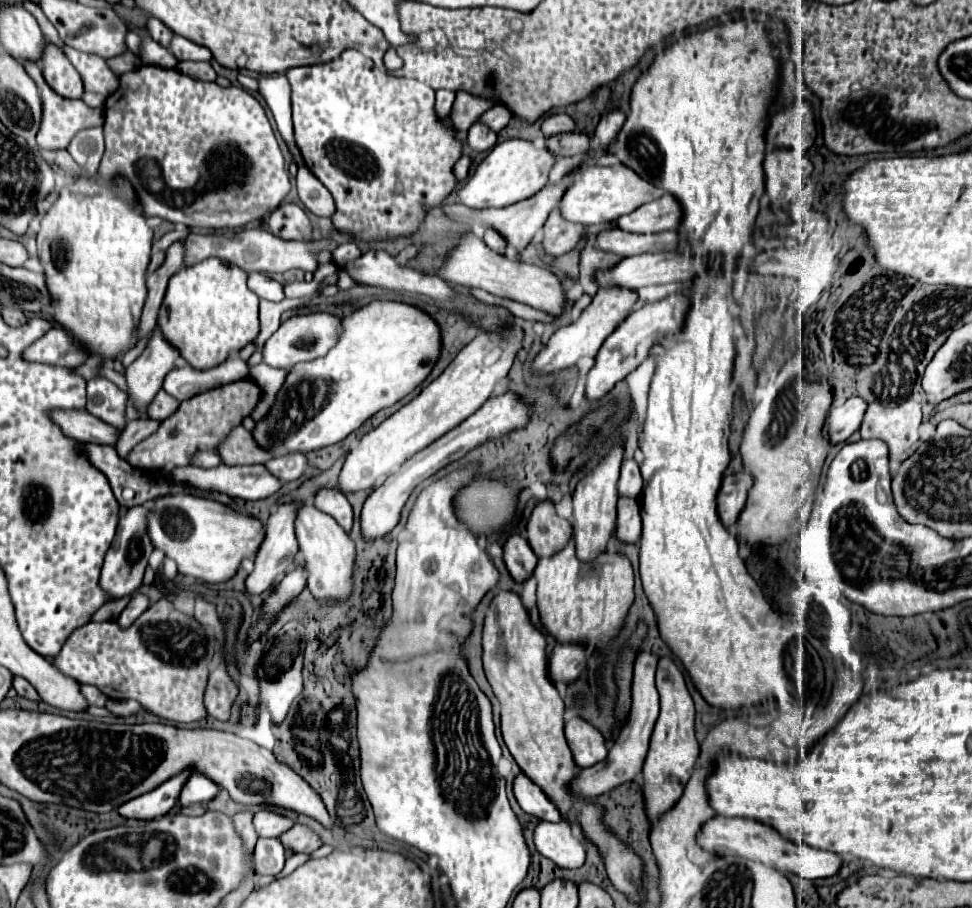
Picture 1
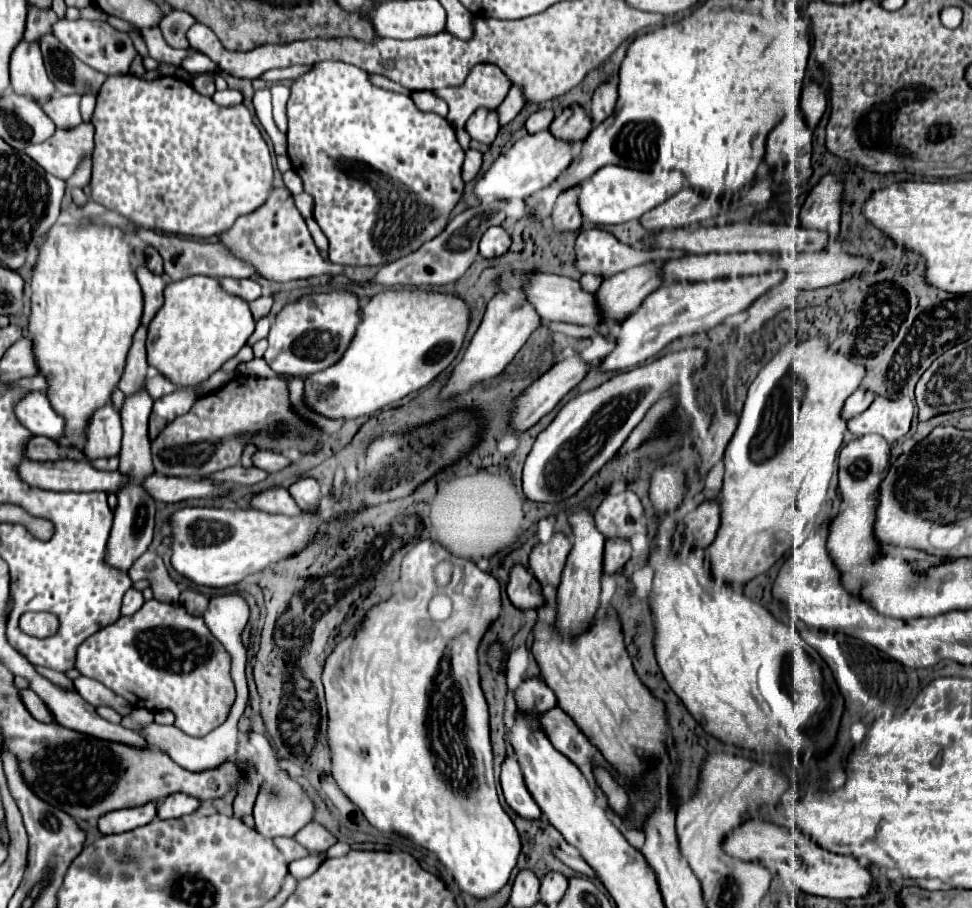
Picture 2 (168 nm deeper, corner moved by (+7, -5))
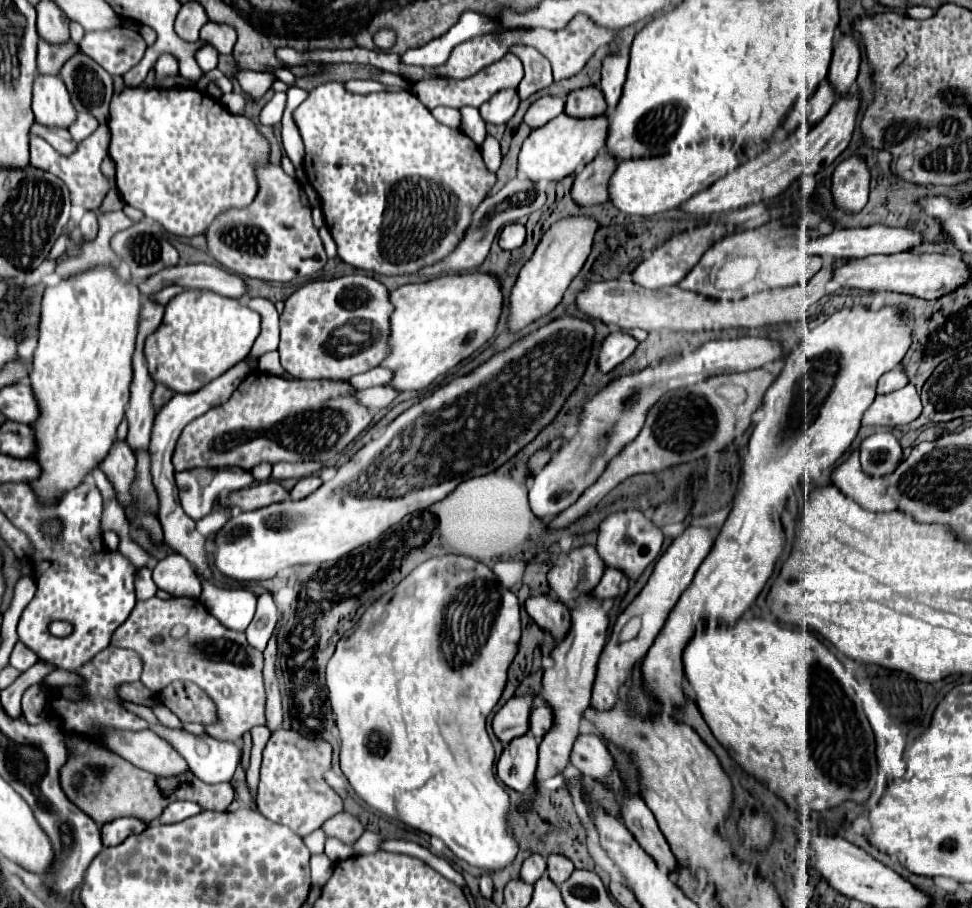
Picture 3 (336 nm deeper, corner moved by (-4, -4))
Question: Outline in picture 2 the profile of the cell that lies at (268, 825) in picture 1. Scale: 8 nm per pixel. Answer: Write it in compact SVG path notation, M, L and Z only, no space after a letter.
M256 732L250 734L250 742L258 750L256 770L258 770L258 774L264 776L262 790L260 790L260 794L256 798L256 804L254 804L256 830L262 836L268 836L268 840L276 838L276 836L294 836L300 828L304 828L308 822L312 822L314 806L312 806L310 798L304 794L304 790L282 772L282 768L278 764L278 756L276 756L272 744L262 734L256 734Z

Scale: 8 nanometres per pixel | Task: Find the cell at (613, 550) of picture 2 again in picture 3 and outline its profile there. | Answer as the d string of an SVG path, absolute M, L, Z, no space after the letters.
M605 569L601 583L593 591L595 591L595 595L599 595L599 599L607 601L607 599L623 597L627 593L627 589L629 589L629 579L621 571Z

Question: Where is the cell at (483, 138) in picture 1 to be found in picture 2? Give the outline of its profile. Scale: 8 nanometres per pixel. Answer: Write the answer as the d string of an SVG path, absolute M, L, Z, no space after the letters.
M478 108L474 116L468 118L468 124L466 124L466 132L470 134L470 138L480 144L492 144L498 134L498 128L500 126L496 120L496 112L486 108Z

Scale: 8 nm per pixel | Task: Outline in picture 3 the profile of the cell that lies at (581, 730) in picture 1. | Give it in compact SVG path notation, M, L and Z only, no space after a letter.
M539 703L539 707L535 707L535 711L531 711L531 725L529 725L529 731L531 731L535 737L541 739L551 727L553 727L553 713L551 713L551 707Z

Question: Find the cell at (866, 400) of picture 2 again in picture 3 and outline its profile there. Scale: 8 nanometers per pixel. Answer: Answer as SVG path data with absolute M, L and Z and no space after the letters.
M899 365L895 367L893 371L885 373L881 379L879 379L879 385L877 385L877 393L879 395L885 395L885 393L891 393L891 391L897 391L901 387L905 387L909 383L909 377L905 373L905 369Z

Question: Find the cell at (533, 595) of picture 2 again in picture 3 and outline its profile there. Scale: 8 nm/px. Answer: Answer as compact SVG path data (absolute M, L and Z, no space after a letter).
M549 595L529 597L525 603L525 609L543 631L555 637L555 641L567 635L567 627L571 627L571 623L569 623L567 607L561 601L555 601Z

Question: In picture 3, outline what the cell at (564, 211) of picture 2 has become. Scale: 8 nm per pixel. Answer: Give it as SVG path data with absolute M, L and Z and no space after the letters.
M601 151L591 163L587 163L587 167L575 177L571 195L579 205L597 205L597 203L605 203L609 199L607 195L607 183L611 179L611 175L615 173L617 167L617 159L611 159L611 155L607 155L605 151Z

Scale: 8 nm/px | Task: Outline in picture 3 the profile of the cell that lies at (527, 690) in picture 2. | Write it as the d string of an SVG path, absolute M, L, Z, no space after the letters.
M513 697L501 711L493 717L493 731L501 743L509 743L515 737L521 737L529 731L529 711L535 703L535 697Z

